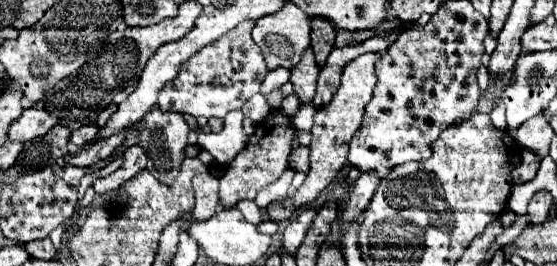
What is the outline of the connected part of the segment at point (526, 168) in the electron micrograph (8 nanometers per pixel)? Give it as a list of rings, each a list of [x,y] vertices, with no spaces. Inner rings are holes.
[[[525,149],[525,151],[521,153],[521,163],[511,171],[513,181],[515,181],[515,183],[527,183],[527,181],[531,181],[531,179],[535,177],[537,169],[539,169],[539,161],[541,161],[541,159],[539,159],[533,151]]]

